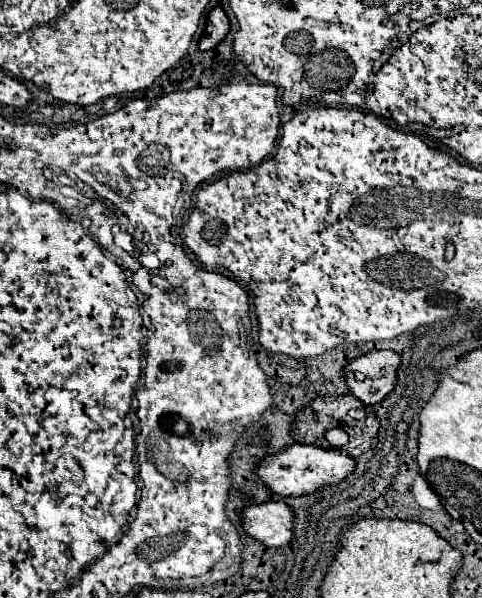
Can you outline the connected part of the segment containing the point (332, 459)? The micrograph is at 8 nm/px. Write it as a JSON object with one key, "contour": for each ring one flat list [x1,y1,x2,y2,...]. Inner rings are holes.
{"contour":[[291,444,285,450,265,456,257,466,257,478,277,496,299,496,317,490,325,484,337,484,355,470,355,460,341,450,323,450,317,446]]}

